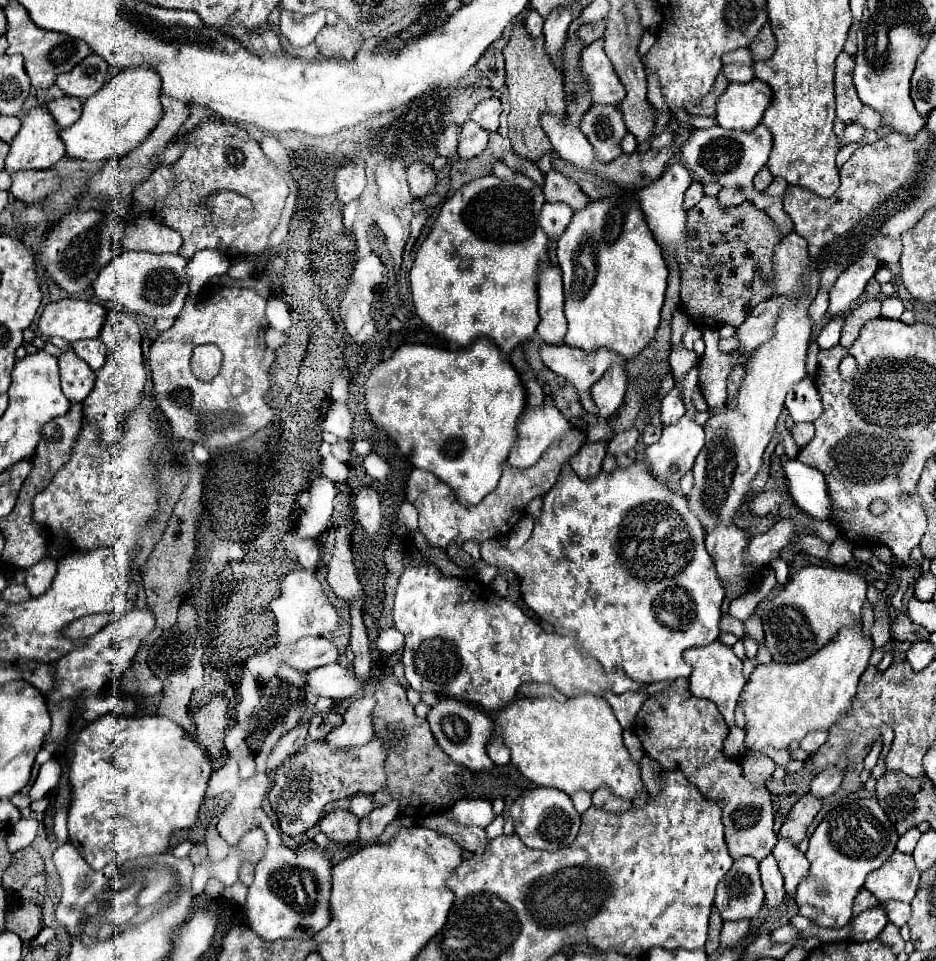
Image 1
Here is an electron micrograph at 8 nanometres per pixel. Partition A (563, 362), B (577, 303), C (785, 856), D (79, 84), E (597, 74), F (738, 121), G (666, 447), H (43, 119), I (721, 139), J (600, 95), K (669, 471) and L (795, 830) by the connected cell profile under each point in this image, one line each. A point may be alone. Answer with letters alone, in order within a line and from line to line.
A
B
C
D
E J
F
G K
H
I
L

